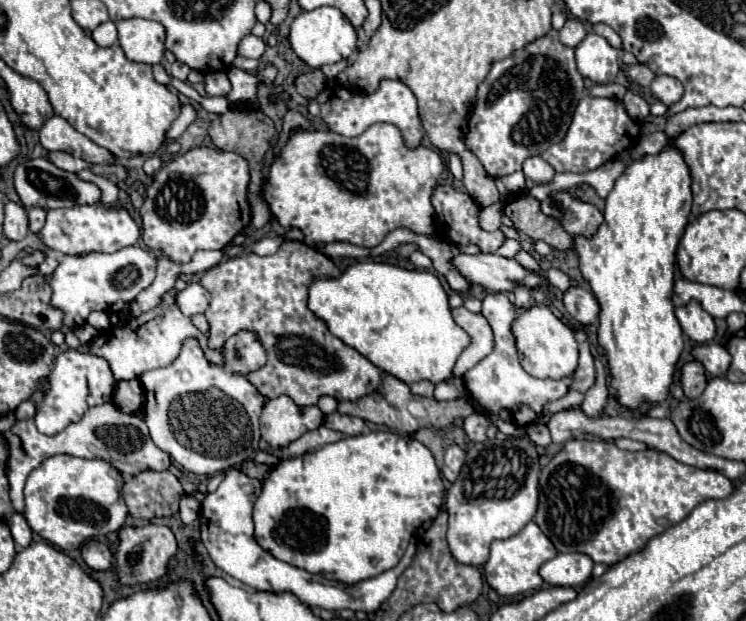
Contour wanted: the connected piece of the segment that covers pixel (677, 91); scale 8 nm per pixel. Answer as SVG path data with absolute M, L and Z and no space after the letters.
M656 76L650 90L664 104L674 104L684 94L684 86L680 84L680 80L676 80L672 76Z

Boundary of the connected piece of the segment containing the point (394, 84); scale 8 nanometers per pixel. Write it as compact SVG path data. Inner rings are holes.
M382 80L380 88L374 94L356 94L342 86L328 86L314 100L310 100L308 110L312 116L320 116L330 130L340 132L342 136L358 136L376 122L390 122L404 132L404 138L408 140L408 144L412 144L412 148L416 148L416 144L420 144L424 138L416 110L416 96L406 84L398 80Z

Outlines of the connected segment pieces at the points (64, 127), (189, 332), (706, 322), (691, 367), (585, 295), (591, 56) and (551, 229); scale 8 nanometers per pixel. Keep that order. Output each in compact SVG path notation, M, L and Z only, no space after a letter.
M54 114L48 118L42 128L40 128L40 144L52 152L52 150L62 150L70 152L86 162L92 164L110 164L112 154L106 148L100 148L94 144L90 138L80 134L66 118Z
M172 288L162 296L160 304L154 306L154 310L148 310L146 314L140 314L140 316L128 316L128 320L124 324L100 332L90 342L88 352L104 358L118 382L120 380L134 380L140 374L144 374L146 370L170 364L178 356L180 346L186 338L198 338L204 352L206 352L206 358L212 364L222 366L224 364L224 348L216 348L216 350L208 348L208 336L202 336L196 330L196 326L192 324L192 320L180 312L180 308L176 306L176 294L178 294L178 290Z
M690 300L688 304L676 308L676 318L684 330L684 334L696 344L710 342L716 336L714 318L702 308L698 300Z
M688 362L682 366L682 376L680 376L682 390L686 398L698 398L704 388L706 388L706 372L700 362Z
M570 288L564 294L564 306L568 314L572 316L574 322L580 326L590 326L598 324L598 314L600 314L600 304L596 296L584 288Z
M588 34L576 48L576 64L584 78L598 84L608 84L616 80L620 50L610 46L610 42L598 34Z
M516 194L508 204L506 210L508 218L512 220L514 228L528 234L532 240L544 240L556 250L570 250L574 248L574 238L568 236L556 220L548 220L540 212L540 202L526 194Z

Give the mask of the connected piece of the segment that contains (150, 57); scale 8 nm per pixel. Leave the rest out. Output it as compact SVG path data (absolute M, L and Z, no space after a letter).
M128 18L116 24L118 40L132 62L158 64L164 56L164 26L146 18Z

